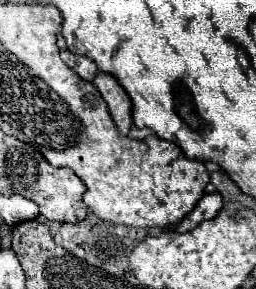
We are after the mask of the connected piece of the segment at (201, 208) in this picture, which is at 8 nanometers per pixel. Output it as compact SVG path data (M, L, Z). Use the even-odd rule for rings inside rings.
M215 192L215 194L205 194L205 196L197 202L197 206L193 208L193 212L181 222L181 226L177 226L177 228L171 229L170 231L177 230L177 232L187 232L187 230L191 230L193 226L201 224L203 220L213 218L213 216L221 210L221 206L223 206L223 200L221 200L221 194L219 194L219 192Z

